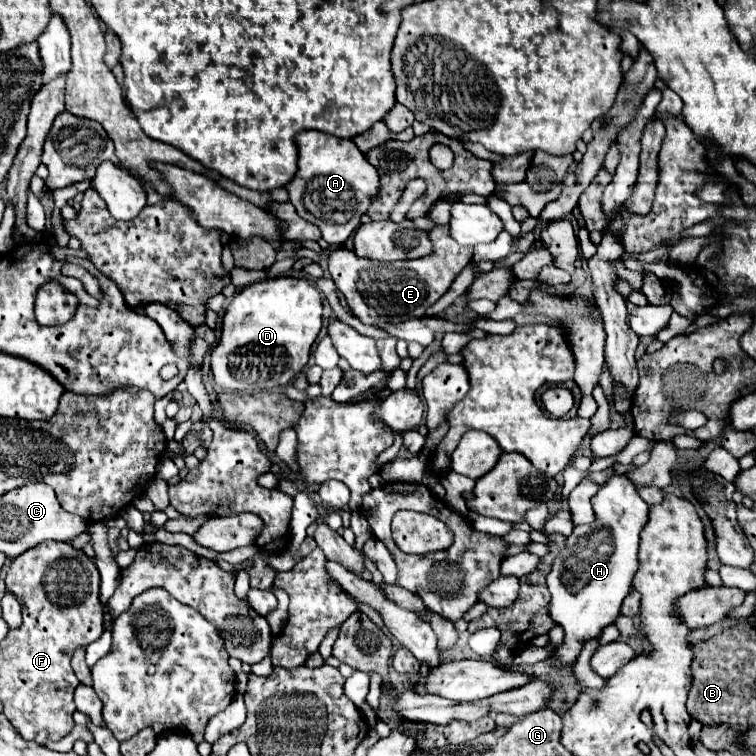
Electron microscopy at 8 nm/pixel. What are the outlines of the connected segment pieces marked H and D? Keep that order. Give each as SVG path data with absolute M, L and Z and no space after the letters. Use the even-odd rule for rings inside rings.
M614 473L594 495L592 505L596 521L592 525L574 527L572 535L566 539L566 547L556 555L546 577L546 585L552 595L548 613L564 629L564 641L546 657L554 669L572 667L584 645L616 621L620 605L630 593L632 579L638 571L640 531L648 523L648 505L642 501L636 487L626 475ZM596 525L606 529L612 537L596 537Z
M274 277L256 281L244 287L234 295L222 319L222 333L218 345L210 355L210 369L214 381L232 391L254 391L254 389L272 389L286 387L308 363L310 347L316 341L322 327L322 295L304 279L296 277Z

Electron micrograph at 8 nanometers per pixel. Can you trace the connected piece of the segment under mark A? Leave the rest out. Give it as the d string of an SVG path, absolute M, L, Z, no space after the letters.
M302 131L294 137L294 143L298 147L298 171L286 185L290 203L302 219L320 229L326 243L342 245L354 231L354 219L360 219L378 195L378 171L366 163L366 157L350 139Z

